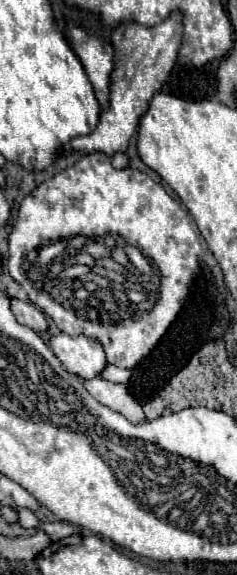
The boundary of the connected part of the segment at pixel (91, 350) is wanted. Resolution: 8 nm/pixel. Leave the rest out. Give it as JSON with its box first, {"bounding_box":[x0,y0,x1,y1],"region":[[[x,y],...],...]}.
{"bounding_box":[49,332,107,380],"region":[[[63,332],[49,334],[49,348],[59,358],[63,368],[83,380],[103,372],[107,360],[101,344],[89,336],[67,336]]]}

